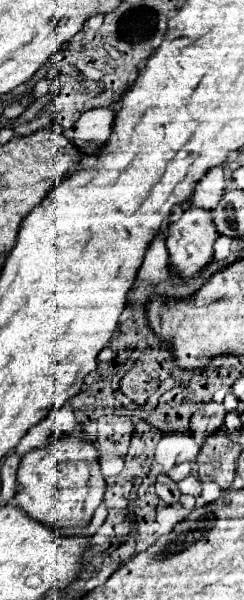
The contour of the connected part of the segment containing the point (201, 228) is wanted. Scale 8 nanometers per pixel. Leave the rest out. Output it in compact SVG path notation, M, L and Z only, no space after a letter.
M190 204L182 216L170 224L166 246L170 264L180 276L192 276L200 272L212 260L212 244L216 238L216 226L212 212Z

